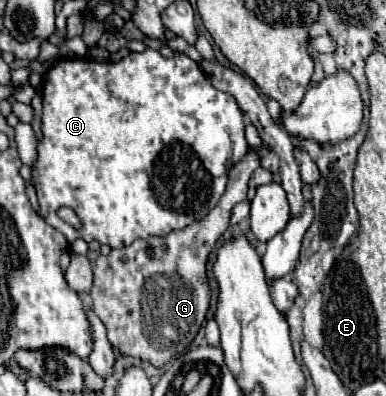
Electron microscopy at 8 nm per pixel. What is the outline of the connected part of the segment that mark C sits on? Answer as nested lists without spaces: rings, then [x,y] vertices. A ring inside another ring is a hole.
[[[145,48],[143,52],[131,52],[119,62],[63,58],[47,70],[43,88],[43,140],[39,142],[33,182],[41,216],[55,230],[61,230],[69,242],[75,238],[91,242],[93,238],[111,248],[121,248],[123,244],[129,246],[135,238],[165,236],[171,230],[181,230],[201,220],[225,192],[229,156],[231,162],[239,162],[249,148],[243,112],[231,100],[231,94],[217,90],[201,74],[197,62],[183,52],[165,58],[157,50]],[[59,206],[75,210],[81,228],[73,228],[57,218]]]

